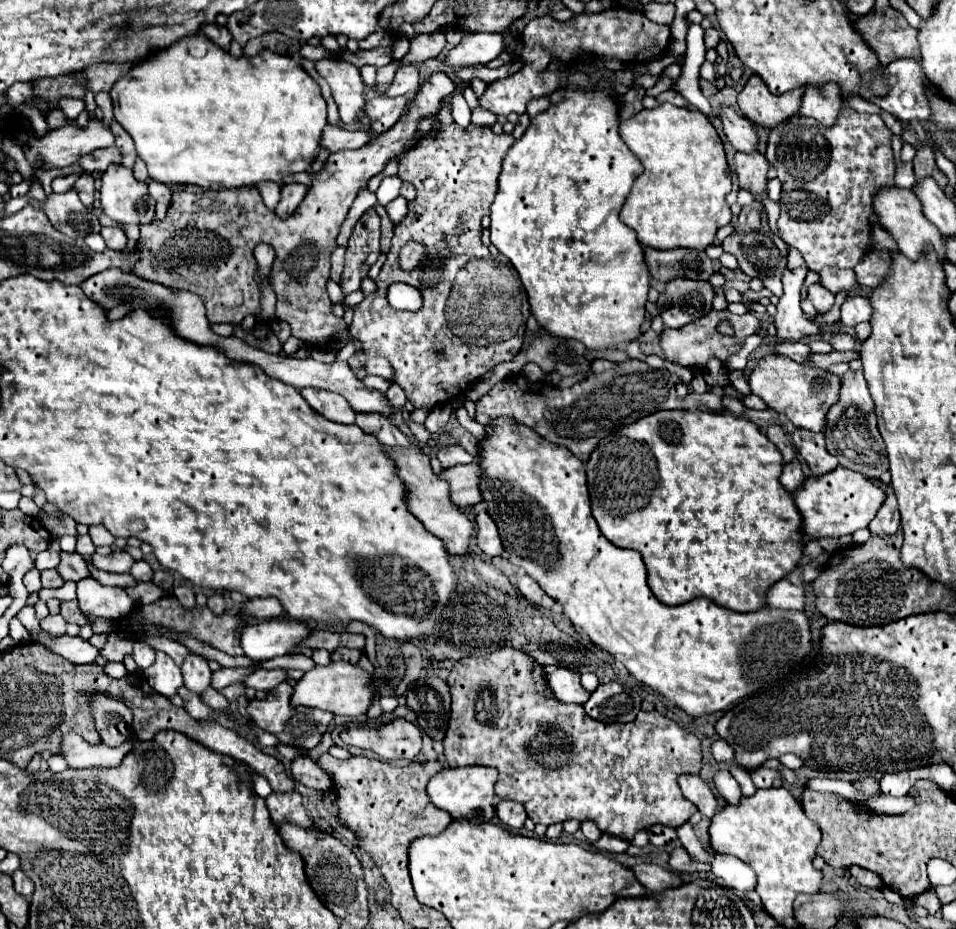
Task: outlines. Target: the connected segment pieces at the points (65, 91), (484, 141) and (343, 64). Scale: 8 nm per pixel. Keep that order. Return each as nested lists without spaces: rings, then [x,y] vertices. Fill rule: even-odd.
[[[65,75],[65,77],[57,77],[57,79],[41,79],[33,83],[35,95],[39,95],[41,99],[49,101],[51,105],[57,103],[59,97],[69,95],[69,97],[77,97],[81,99],[85,95],[85,85],[81,85],[79,81],[75,81],[73,75]]]
[[[445,125],[437,139],[423,139],[417,149],[409,151],[407,157],[399,161],[398,176],[403,181],[415,185],[417,199],[431,199],[435,205],[429,205],[429,215],[421,221],[407,217],[407,227],[403,227],[405,237],[391,239],[391,251],[387,253],[387,261],[375,277],[377,291],[365,295],[363,303],[359,303],[353,311],[353,323],[349,325],[349,333],[353,339],[361,343],[365,355],[385,357],[393,367],[393,383],[401,385],[407,399],[415,405],[415,409],[425,407],[433,409],[437,403],[451,401],[463,395],[473,381],[483,377],[495,365],[503,361],[511,361],[521,345],[523,345],[523,327],[531,315],[527,293],[523,283],[513,269],[511,263],[503,261],[477,261],[489,259],[489,249],[481,243],[481,219],[489,215],[489,207],[497,193],[497,179],[501,173],[503,153],[513,145],[513,135],[495,135],[489,127],[469,125],[467,129],[459,125]],[[407,241],[417,241],[427,247],[427,255],[435,261],[423,261],[413,271],[403,271],[399,267],[399,251]],[[391,283],[407,283],[421,291],[423,307],[415,313],[393,309],[385,297],[385,291]]]
[[[321,59],[315,63],[315,69],[331,85],[341,121],[347,125],[355,123],[359,111],[363,111],[365,105],[363,99],[365,83],[359,75],[359,69],[355,65],[349,65],[347,61],[337,59]]]

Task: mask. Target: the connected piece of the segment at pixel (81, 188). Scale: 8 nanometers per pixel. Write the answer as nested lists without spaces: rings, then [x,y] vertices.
[[[83,173],[83,175],[77,179],[75,189],[77,189],[81,201],[83,201],[87,207],[91,207],[91,205],[93,205],[93,191],[95,191],[95,187],[93,187],[93,177],[91,177],[89,173]]]

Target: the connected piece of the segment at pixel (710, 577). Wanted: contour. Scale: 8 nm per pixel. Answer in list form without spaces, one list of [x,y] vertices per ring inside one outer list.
[[[655,411],[647,417],[637,419],[631,425],[621,427],[619,431],[607,435],[605,439],[599,441],[599,445],[593,449],[589,461],[587,461],[587,487],[589,487],[589,497],[591,497],[591,511],[593,517],[601,529],[601,533],[615,545],[623,549],[635,549],[643,555],[643,561],[647,565],[647,581],[653,591],[653,595],[663,603],[663,605],[683,605],[695,597],[707,597],[713,603],[747,613],[747,611],[757,611],[765,607],[765,591],[783,579],[789,571],[793,571],[803,555],[803,543],[801,543],[801,515],[793,503],[793,497],[783,489],[779,483],[781,469],[783,469],[783,459],[779,449],[761,433],[761,429],[749,421],[747,417],[737,417],[731,413],[713,413],[713,411]]]

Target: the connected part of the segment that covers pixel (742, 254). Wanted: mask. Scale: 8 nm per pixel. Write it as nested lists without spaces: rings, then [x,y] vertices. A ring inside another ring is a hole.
[[[745,207],[745,213],[741,215],[741,221],[737,223],[735,231],[721,243],[721,247],[723,247],[727,253],[731,253],[731,255],[737,257],[739,267],[741,267],[749,277],[759,277],[773,295],[781,297],[781,293],[783,293],[783,289],[781,289],[781,273],[783,273],[785,267],[787,267],[787,251],[789,251],[789,247],[787,247],[779,237],[777,237],[777,239],[773,237],[773,233],[771,233],[771,229],[769,229],[769,225],[767,225],[767,215],[765,215],[765,211],[761,211],[761,213],[763,213],[763,229],[759,229],[759,231],[749,229],[747,223],[743,223],[743,217],[747,215],[747,211],[749,211],[749,207]]]

